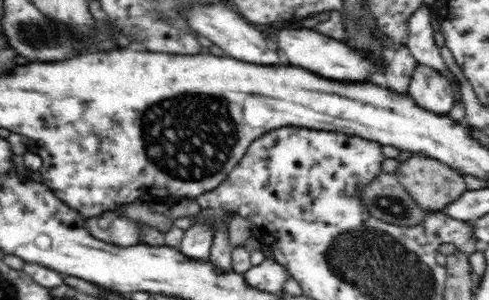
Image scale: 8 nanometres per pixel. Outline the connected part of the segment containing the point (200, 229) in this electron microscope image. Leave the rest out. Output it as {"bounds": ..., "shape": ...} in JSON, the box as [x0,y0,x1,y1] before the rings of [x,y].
{"bounds":[178,222,215,260],"shape":[[[198,222],[184,230],[183,239],[178,249],[193,260],[208,260],[214,236],[215,231],[212,230],[210,224]]]}

